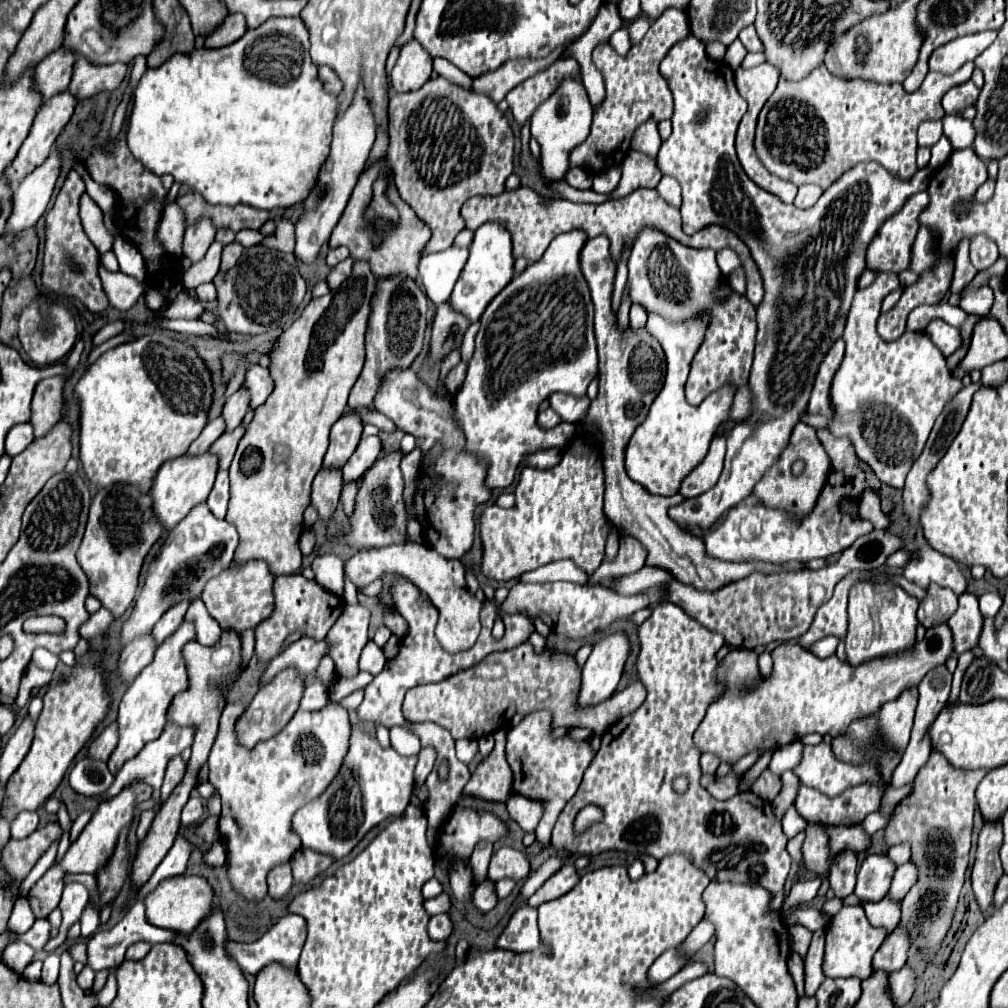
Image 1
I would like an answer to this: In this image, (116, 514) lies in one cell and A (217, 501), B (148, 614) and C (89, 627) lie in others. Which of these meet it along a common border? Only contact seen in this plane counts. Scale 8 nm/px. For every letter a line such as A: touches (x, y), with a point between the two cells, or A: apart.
A: apart
B: touches (136, 595)
C: touches (108, 610)

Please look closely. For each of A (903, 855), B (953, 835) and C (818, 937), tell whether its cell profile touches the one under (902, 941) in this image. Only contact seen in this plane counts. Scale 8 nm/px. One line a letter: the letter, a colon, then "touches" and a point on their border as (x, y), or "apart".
A: apart
B: touches (910, 935)
C: apart

